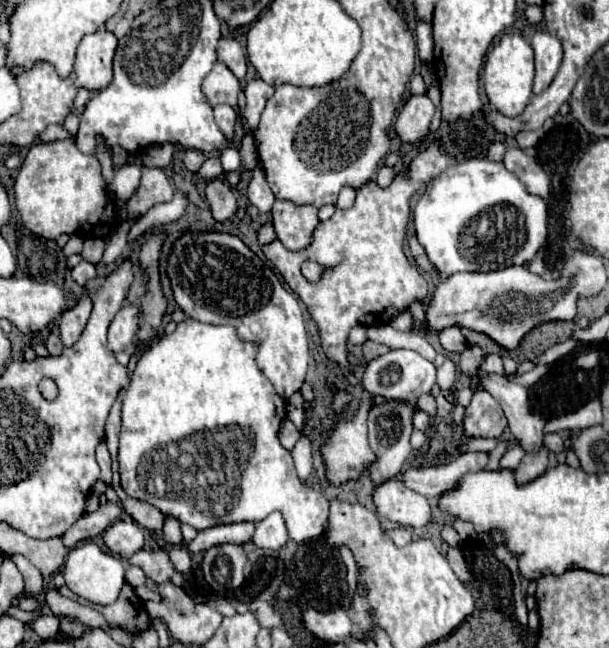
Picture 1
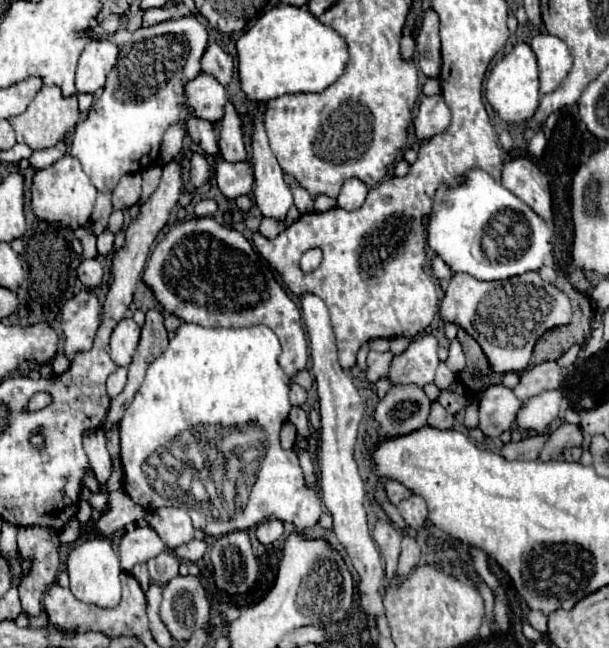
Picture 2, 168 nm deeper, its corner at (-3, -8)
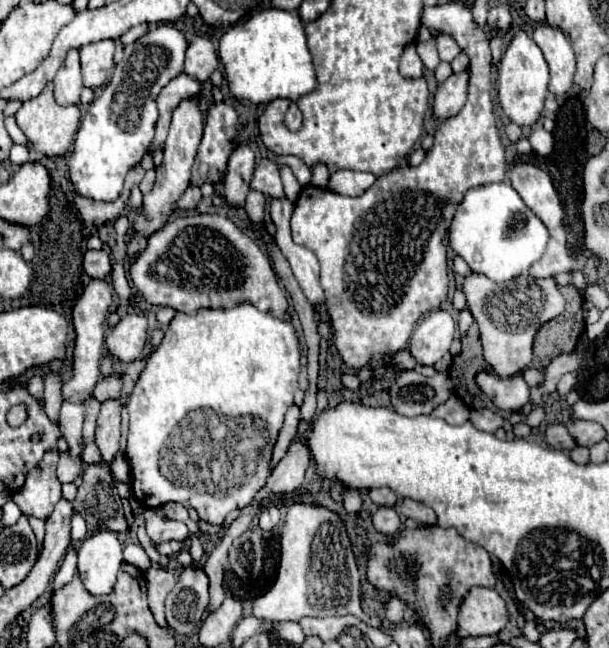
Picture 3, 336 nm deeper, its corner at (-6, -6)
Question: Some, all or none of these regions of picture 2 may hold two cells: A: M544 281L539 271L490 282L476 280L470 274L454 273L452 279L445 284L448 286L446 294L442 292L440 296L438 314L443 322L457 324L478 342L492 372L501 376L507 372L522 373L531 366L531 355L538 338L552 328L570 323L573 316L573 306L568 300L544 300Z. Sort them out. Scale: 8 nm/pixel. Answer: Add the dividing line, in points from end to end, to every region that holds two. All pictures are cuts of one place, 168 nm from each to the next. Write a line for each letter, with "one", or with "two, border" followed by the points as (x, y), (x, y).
A: one

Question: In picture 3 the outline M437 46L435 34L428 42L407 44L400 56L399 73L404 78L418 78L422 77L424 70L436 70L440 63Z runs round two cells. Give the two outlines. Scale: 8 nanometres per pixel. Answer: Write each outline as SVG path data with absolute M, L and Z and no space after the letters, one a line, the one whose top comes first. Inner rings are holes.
M435 34L432 35L428 42L417 43L417 54L419 54L424 69L427 71L433 72L440 63L437 46L437 36Z
M417 43L407 44L400 56L399 73L404 78L418 78L422 77L424 70L424 64L417 54Z

